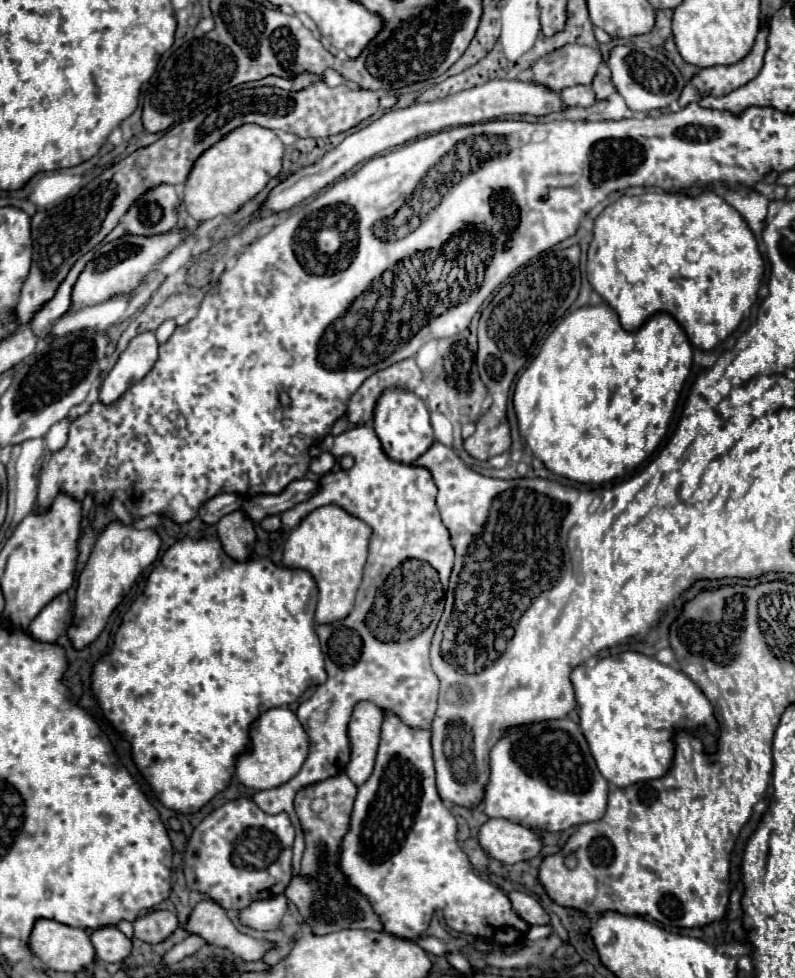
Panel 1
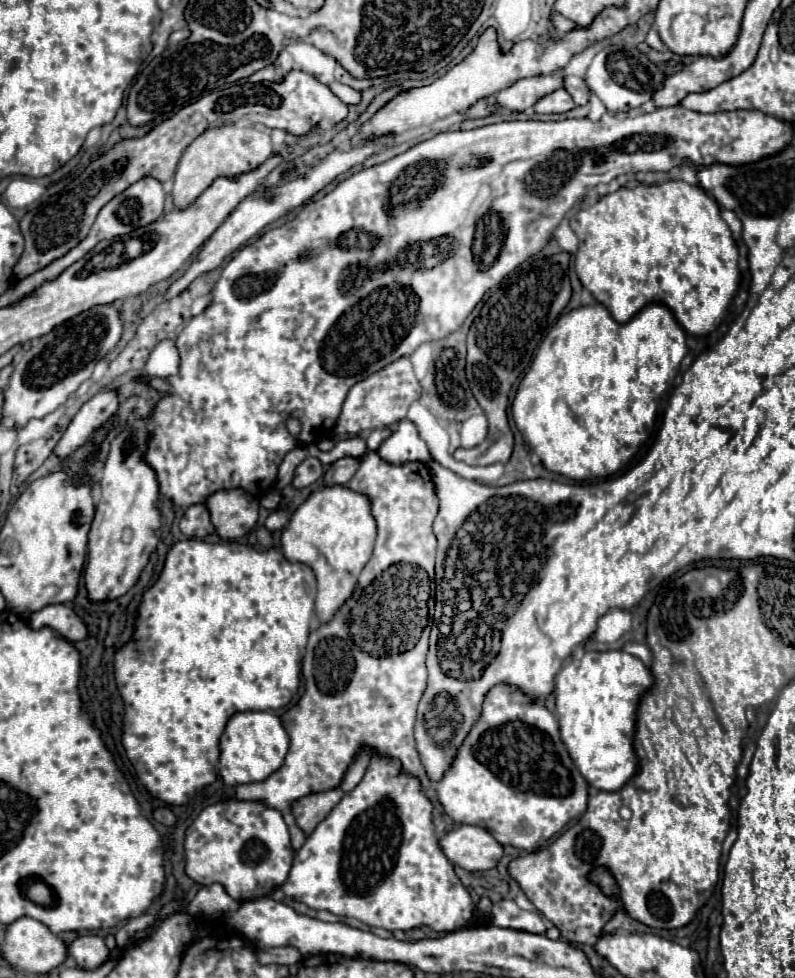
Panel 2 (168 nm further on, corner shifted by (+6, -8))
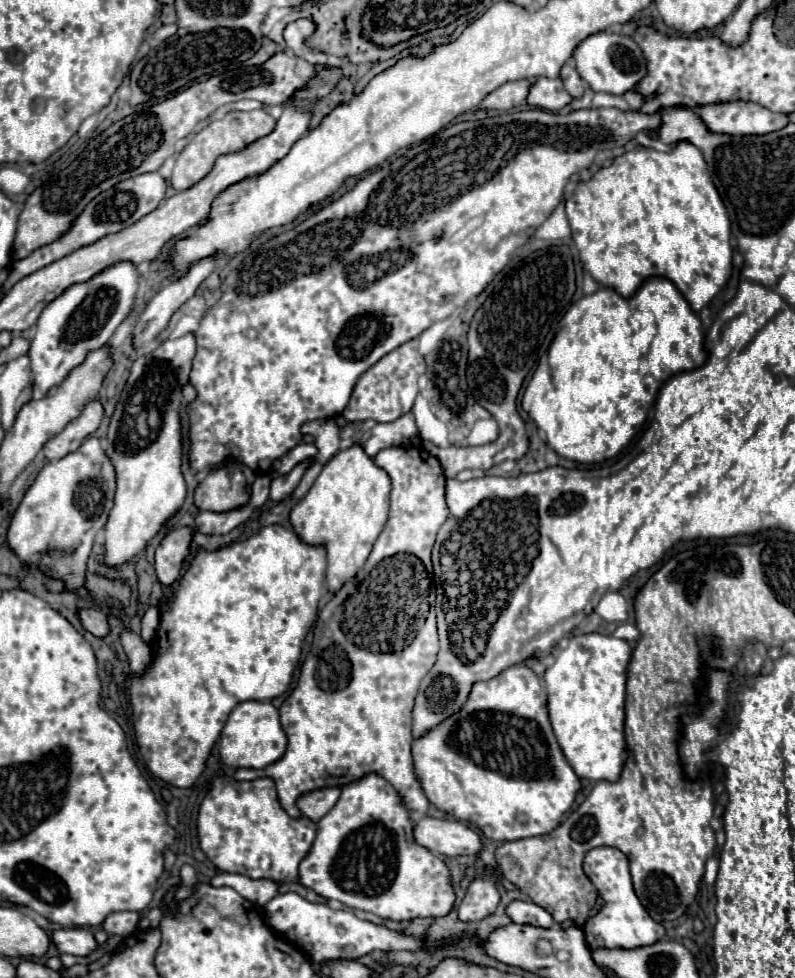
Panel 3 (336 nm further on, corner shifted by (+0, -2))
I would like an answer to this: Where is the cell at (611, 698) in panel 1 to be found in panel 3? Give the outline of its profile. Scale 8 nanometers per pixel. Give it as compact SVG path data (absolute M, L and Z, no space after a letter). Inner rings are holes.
M597 632L571 636L569 646L559 652L553 666L545 670L543 688L547 692L547 712L555 738L563 750L563 756L579 778L587 780L617 780L619 764L623 764L623 700L627 680L627 660L631 658L631 646L615 636L603 636Z

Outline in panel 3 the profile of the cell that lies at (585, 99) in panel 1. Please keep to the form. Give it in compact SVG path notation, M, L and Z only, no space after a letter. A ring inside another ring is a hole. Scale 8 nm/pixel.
M535 78L529 86L527 104L543 110L561 110L565 108L573 98L563 88L563 82L559 78L547 80L547 78Z

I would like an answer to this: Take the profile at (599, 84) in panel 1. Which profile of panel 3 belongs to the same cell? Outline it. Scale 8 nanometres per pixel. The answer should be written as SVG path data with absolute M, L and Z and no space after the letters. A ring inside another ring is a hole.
M567 60L567 64L561 68L561 80L565 84L565 90L573 96L573 98L581 98L583 90L585 90L585 82L581 80L581 76L575 70L575 62Z

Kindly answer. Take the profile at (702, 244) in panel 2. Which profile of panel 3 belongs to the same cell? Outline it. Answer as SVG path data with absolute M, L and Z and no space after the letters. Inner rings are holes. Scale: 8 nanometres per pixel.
M679 140L677 144L671 146L669 152L657 152L653 148L635 148L635 150L629 150L621 156L617 156L613 160L611 166L605 166L605 168L599 168L595 172L595 176L587 182L579 182L573 196L565 200L565 214L569 218L569 224L571 224L571 230L573 230L573 242L575 246L579 248L579 254L581 254L581 264L583 268L603 286L609 286L609 288L615 288L623 298L629 298L635 294L635 290L651 276L663 276L671 282L675 282L675 286L679 288L679 292L685 296L685 300L691 304L691 308L695 312L699 312L703 306L707 306L715 294L725 286L725 282L729 280L731 276L731 256L733 256L733 250L731 250L731 242L729 242L729 220L727 220L727 210L723 208L723 200L719 200L719 194L715 192L715 186L711 184L711 178L709 178L709 172L707 172L707 164L699 152L699 148L695 148L691 142L687 140Z

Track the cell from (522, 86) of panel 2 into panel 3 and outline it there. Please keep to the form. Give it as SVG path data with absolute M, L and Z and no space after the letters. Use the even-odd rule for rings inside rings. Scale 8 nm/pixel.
M517 80L517 82L509 82L499 86L497 90L493 90L479 106L477 110L511 110L515 106L521 106L527 98L527 88L529 88L529 80Z

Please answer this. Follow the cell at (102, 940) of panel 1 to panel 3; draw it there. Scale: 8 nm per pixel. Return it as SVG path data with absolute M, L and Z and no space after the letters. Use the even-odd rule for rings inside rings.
M59 928L51 932L51 942L61 954L73 956L87 956L91 950L97 948L93 934L85 928Z

